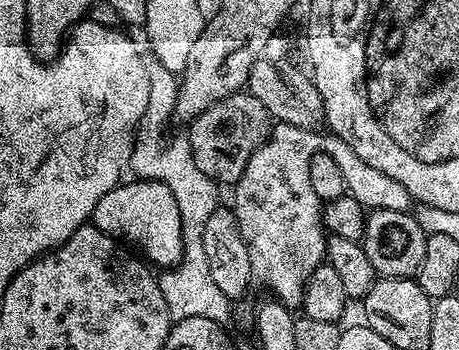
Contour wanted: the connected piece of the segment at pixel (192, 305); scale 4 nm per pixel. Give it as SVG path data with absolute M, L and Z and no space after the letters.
M145 32L133 35L134 43L141 48L142 59L148 72L148 105L144 107L144 116L140 116L140 124L134 133L134 147L130 157L130 166L142 166L143 175L153 176L157 181L166 183L172 188L172 196L176 196L176 208L180 208L180 228L182 229L182 260L177 266L169 267L166 275L158 278L160 288L164 292L164 300L170 309L171 319L188 316L204 316L213 322L229 323L231 299L220 292L219 286L212 281L208 272L208 260L204 260L204 224L208 224L208 216L219 209L219 183L214 182L200 168L196 168L196 160L192 160L192 148L189 137L182 136L170 142L166 129L170 126L170 118L175 117L178 108L179 75L168 72L150 47Z

